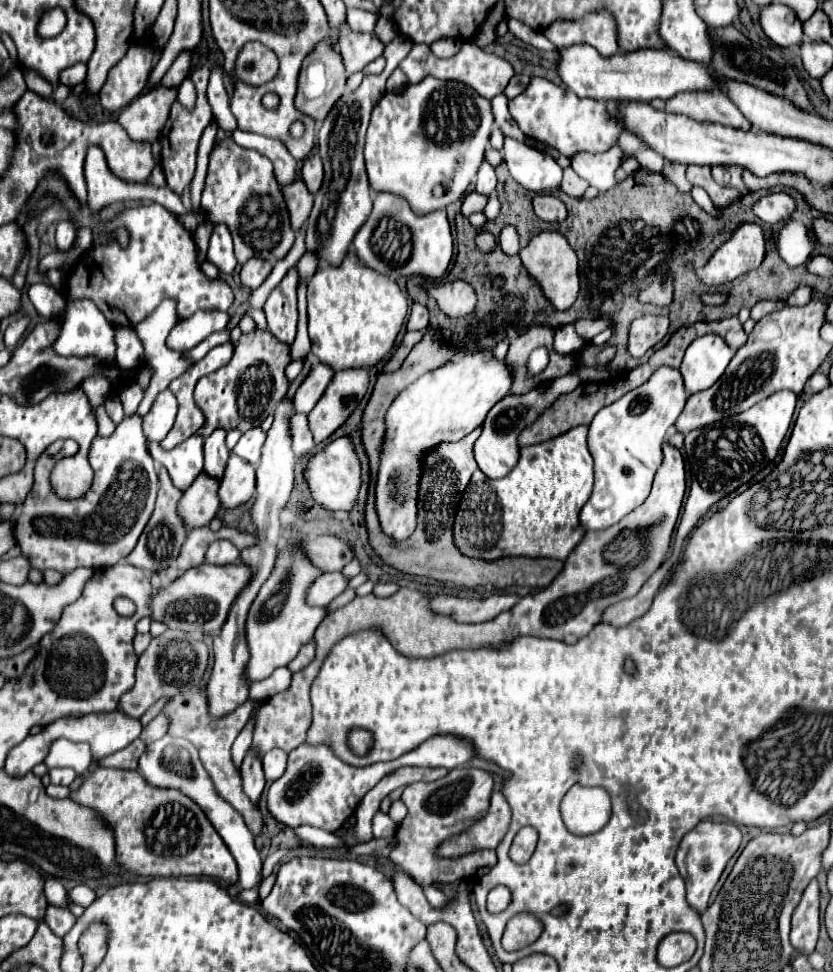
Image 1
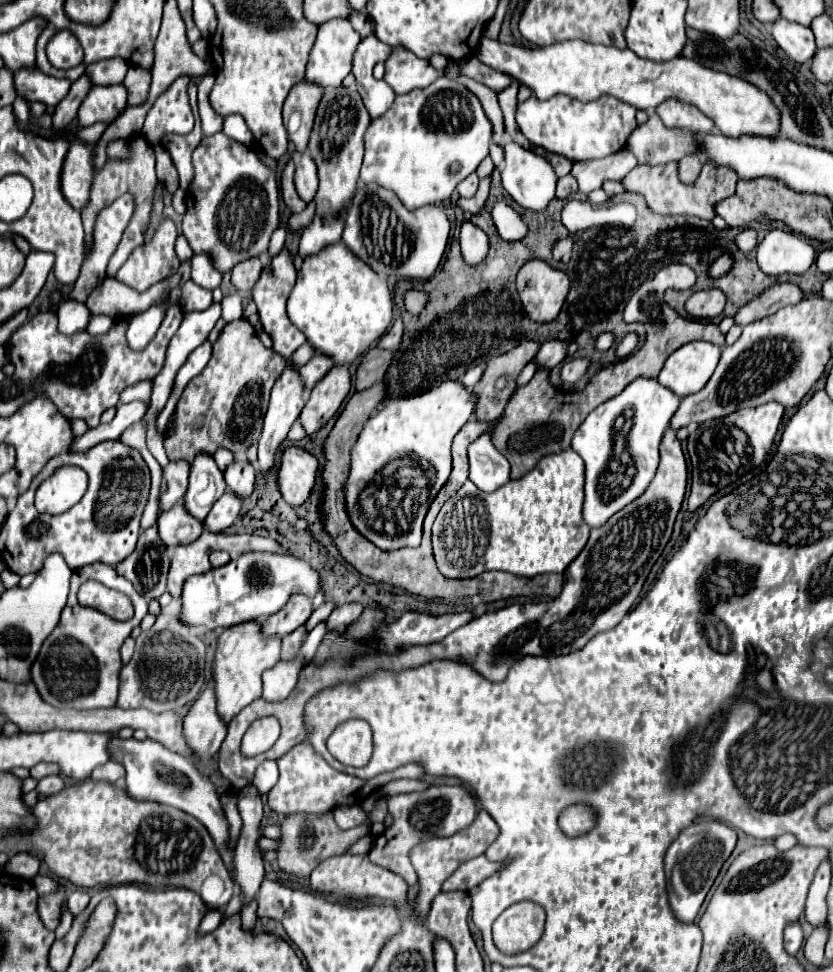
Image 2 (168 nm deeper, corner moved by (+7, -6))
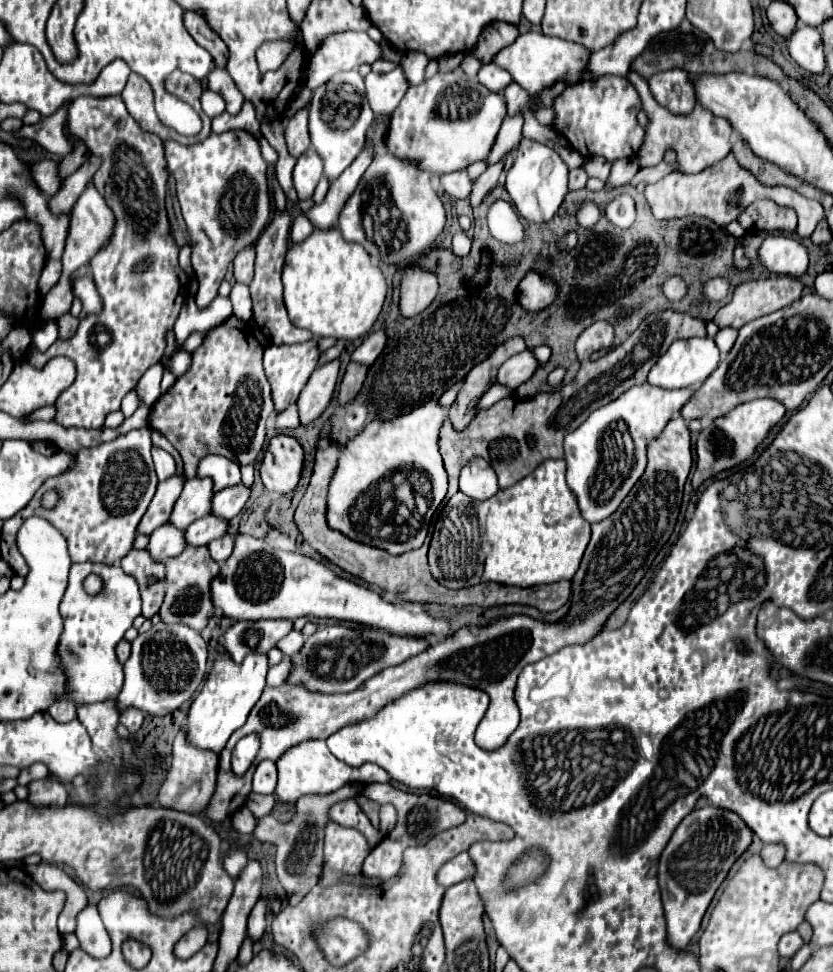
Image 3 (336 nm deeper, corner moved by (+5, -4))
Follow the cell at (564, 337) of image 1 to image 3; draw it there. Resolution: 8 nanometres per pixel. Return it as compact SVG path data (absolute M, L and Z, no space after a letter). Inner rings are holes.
M494 384L494 386L480 398L478 408L488 408L488 406L492 406L492 404L504 400L504 398L512 398L512 396L514 396L514 390L508 390L508 388L502 386L502 384Z

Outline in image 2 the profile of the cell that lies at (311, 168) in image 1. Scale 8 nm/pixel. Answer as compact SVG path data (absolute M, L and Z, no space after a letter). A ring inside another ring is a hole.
M308 150L302 154L300 164L296 166L296 174L294 174L294 186L298 196L308 204L312 202L312 198L316 196L318 190L318 176L316 176L316 164L312 162L312 156L308 154Z

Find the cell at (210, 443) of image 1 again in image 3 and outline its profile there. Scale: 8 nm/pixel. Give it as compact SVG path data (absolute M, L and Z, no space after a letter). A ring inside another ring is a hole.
M210 478L186 480L184 490L170 516L170 522L186 530L194 520L210 514L212 498L214 498L214 482Z

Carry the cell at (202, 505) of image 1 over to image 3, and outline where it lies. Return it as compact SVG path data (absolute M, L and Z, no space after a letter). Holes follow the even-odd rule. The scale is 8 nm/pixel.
M162 524L158 530L152 532L148 550L156 560L166 560L178 556L186 548L186 532L168 524Z

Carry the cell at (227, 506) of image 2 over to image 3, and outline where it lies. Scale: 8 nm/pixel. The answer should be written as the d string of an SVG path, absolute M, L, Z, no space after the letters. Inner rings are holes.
M208 514L200 520L196 520L194 524L190 524L190 528L186 528L186 542L190 546L202 546L202 544L210 544L212 540L224 536L228 532L230 522L226 518Z

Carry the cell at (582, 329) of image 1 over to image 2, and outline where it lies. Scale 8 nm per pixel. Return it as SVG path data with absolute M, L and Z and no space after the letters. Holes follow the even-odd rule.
M558 340L540 344L540 350L536 352L536 358L532 358L532 362L536 362L542 370L554 368L556 364L560 364L566 358L566 344L568 342L558 342Z

